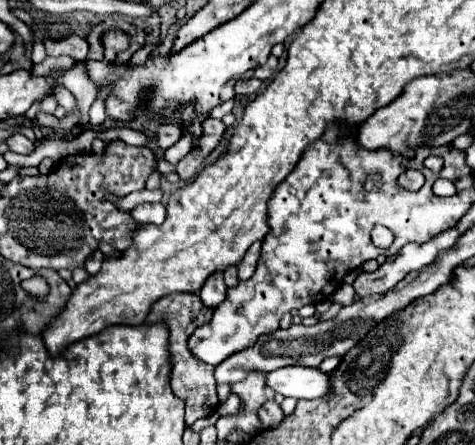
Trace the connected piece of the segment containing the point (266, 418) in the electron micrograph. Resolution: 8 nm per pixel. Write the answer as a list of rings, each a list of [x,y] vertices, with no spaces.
[[[266,401],[262,407],[260,407],[260,421],[264,425],[264,429],[270,429],[270,427],[278,427],[278,423],[284,419],[284,413],[280,409],[280,405],[276,401]]]

